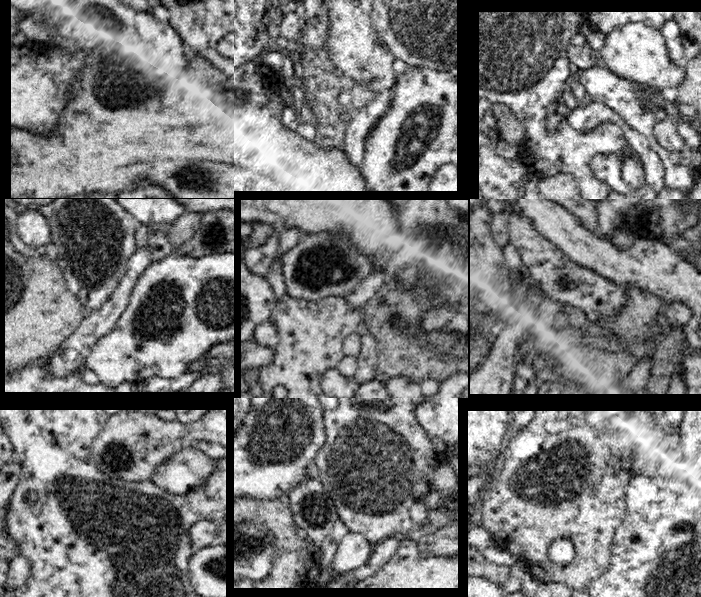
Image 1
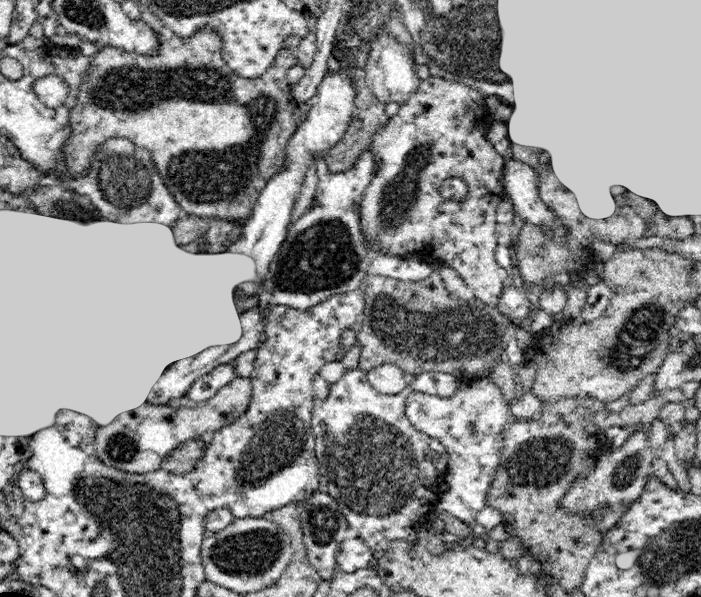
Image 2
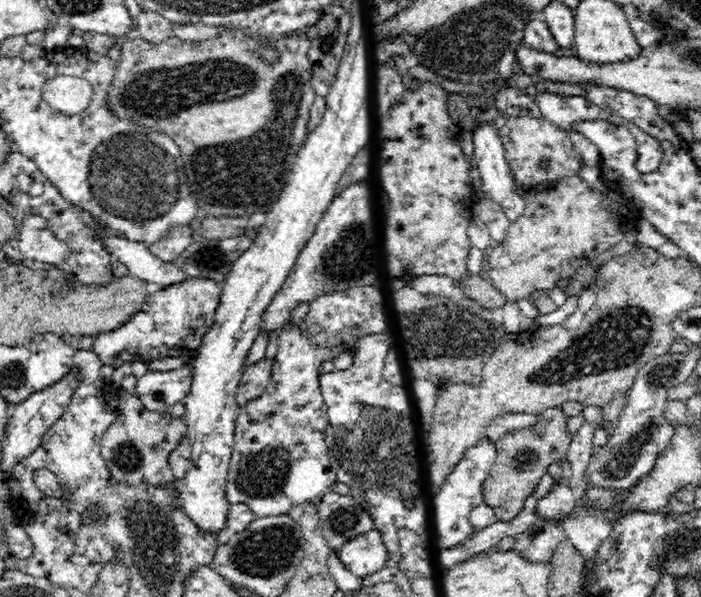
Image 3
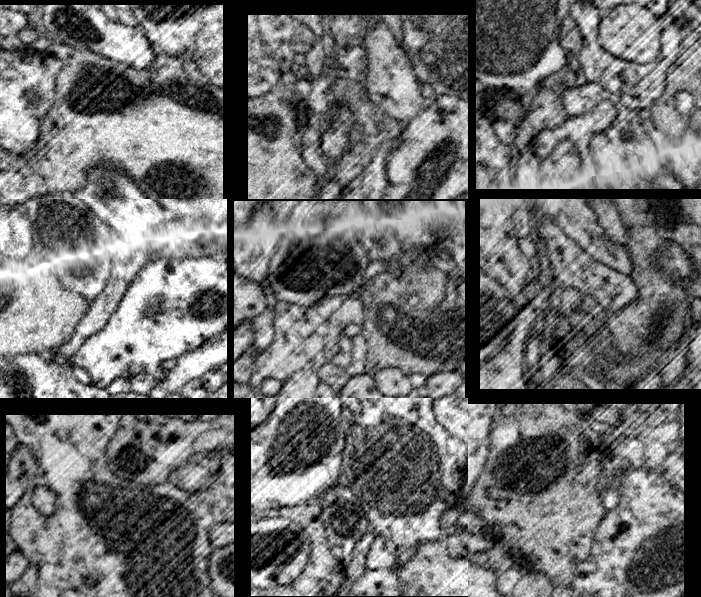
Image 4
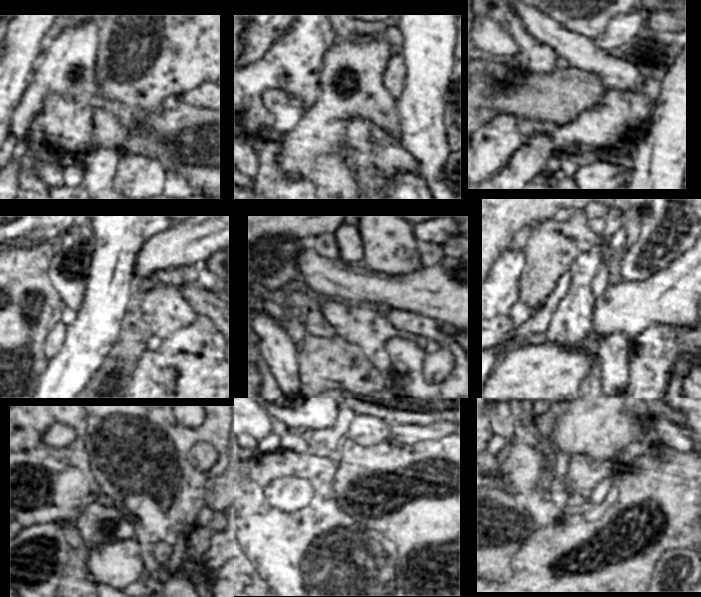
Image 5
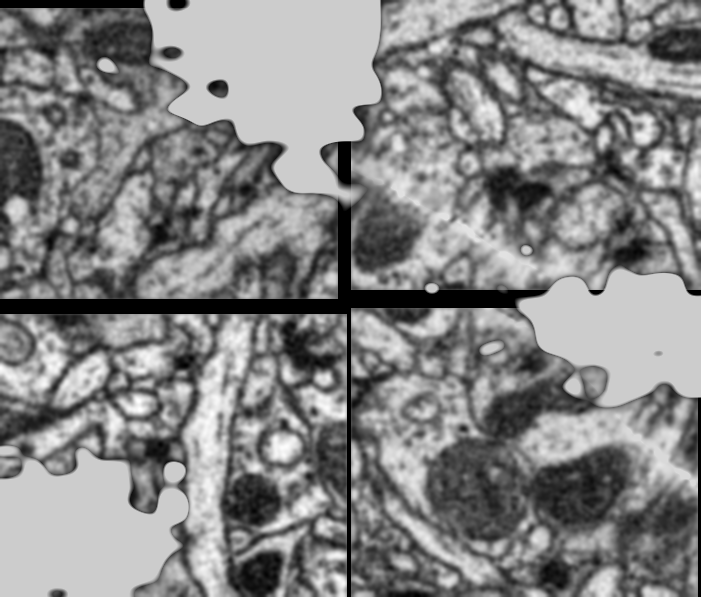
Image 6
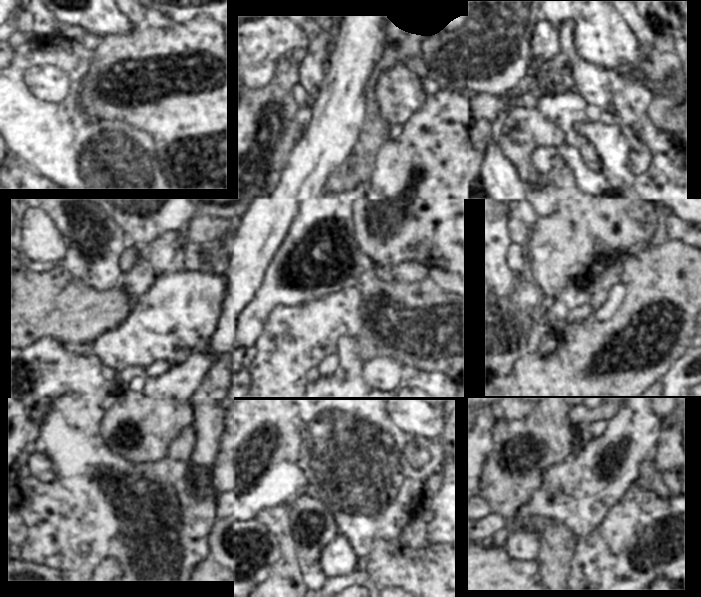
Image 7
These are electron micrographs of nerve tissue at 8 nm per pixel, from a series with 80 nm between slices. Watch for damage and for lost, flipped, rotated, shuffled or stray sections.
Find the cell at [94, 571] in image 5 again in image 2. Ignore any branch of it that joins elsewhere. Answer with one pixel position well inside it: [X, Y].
[354, 555]

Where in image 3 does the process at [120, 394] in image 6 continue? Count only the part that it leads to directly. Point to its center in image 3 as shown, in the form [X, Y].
[160, 390]

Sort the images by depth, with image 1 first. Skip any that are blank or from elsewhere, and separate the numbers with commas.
1, 4, 2, 7, 3, 5, 6

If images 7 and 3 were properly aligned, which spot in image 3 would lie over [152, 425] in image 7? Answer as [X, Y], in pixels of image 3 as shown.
[153, 441]

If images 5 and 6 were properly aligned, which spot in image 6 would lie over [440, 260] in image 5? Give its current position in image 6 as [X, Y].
[653, 31]

